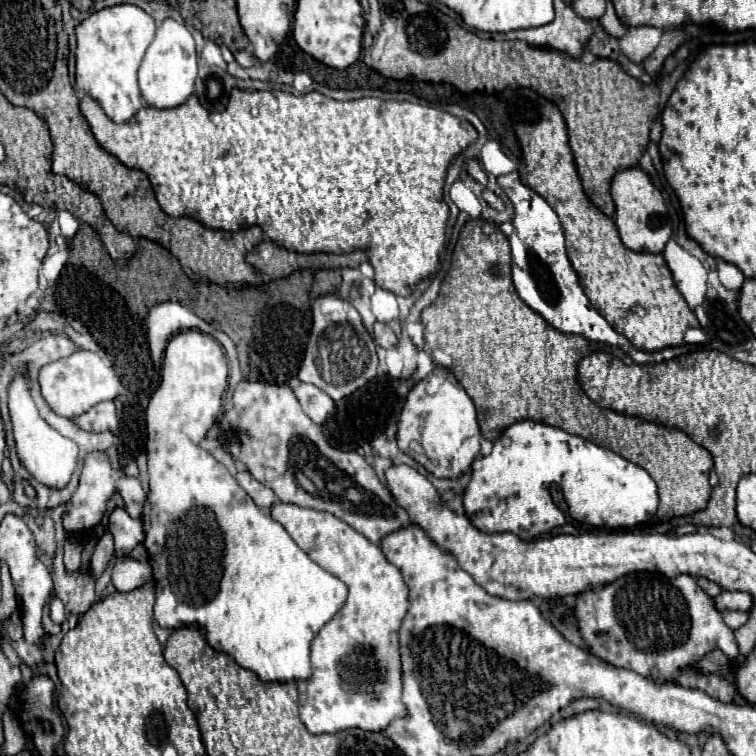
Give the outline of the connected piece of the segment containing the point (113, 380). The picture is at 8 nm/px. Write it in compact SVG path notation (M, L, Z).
M77 351L65 359L59 359L55 363L49 363L39 373L39 385L41 393L47 401L47 405L63 417L77 417L89 411L93 405L101 401L111 401L121 393L121 381L115 375L113 362L109 355L101 356L93 351Z

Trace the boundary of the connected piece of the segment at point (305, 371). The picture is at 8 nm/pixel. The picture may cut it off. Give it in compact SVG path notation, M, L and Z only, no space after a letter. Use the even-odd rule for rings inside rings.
M339 295L317 297L311 305L313 327L309 333L305 357L299 369L299 381L323 389L333 401L339 401L375 377L377 353L371 335L365 331L357 309Z

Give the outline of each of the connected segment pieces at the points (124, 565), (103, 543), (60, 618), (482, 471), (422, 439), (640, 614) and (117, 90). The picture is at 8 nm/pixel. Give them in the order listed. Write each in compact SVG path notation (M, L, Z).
M119 557L111 575L117 591L133 591L151 579L151 567L149 563L139 563L131 557Z
M105 531L105 535L99 539L99 543L97 543L97 547L95 547L93 555L91 555L91 573L95 577L99 577L103 573L109 559L113 557L113 553L115 553L113 551L113 537L111 537L109 531Z
M55 597L50 603L50 617L56 624L61 625L66 619L65 606L63 602Z
M519 421L519 423L511 425L493 443L491 455L479 457L473 463L471 483L463 495L465 513L479 531L487 531L487 533L509 531L523 541L531 541L531 539L535 539L543 533L549 533L551 529L566 523L565 514L559 511L559 507L555 507L551 493L549 493L551 484L561 487L563 497L569 505L569 515L575 521L589 523L593 527L631 529L639 523L649 521L655 515L657 505L659 505L657 485L643 467L639 467L639 465L623 459L621 455L617 455L609 449L603 449L583 437L563 433L557 427L537 423L537 421Z
M435 367L425 379L411 387L399 415L397 445L431 475L445 479L461 477L479 457L479 439L481 431L475 405L449 369Z
M631 573L625 577L619 577L617 581L605 585L603 589L589 589L577 595L577 603L573 609L573 615L577 619L577 629L585 641L585 645L601 659L615 667L631 669L643 677L655 679L655 681L667 681L673 679L685 687L695 687L705 691L707 695L719 699L719 701L733 701L735 687L731 683L731 677L727 675L703 675L699 671L689 669L691 663L707 655L711 649L721 649L729 659L737 659L737 641L733 631L723 623L721 613L715 609L713 599L697 585L697 581L691 575L677 575L673 579L667 579L659 573Z
M121 3L93 11L85 21L75 27L77 35L77 67L75 87L87 91L115 123L127 123L141 107L141 91L137 83L137 71L141 59L155 37L155 21L141 7Z

